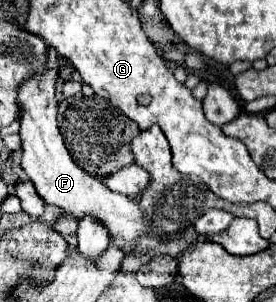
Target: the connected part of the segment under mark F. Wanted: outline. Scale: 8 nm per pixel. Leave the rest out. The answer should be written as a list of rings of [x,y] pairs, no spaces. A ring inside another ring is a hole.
[[[47,47],[47,59],[43,71],[27,77],[17,89],[17,103],[21,111],[19,137],[23,141],[23,157],[21,157],[23,171],[33,181],[37,193],[45,199],[45,203],[57,205],[61,211],[77,219],[81,219],[83,215],[93,215],[101,219],[107,225],[109,235],[115,239],[115,243],[123,245],[125,253],[133,253],[133,251],[149,253],[153,247],[159,245],[159,241],[167,239],[169,235],[149,233],[149,225],[141,215],[135,199],[109,191],[101,179],[89,175],[71,159],[57,127],[57,99],[55,99],[57,77],[59,77],[57,51],[53,47]]]

